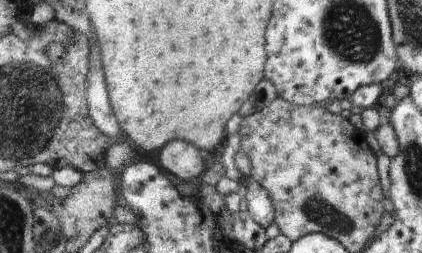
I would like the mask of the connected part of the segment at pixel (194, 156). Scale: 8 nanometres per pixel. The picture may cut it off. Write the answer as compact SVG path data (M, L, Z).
M172 141L166 147L160 149L158 163L165 172L172 173L179 182L188 182L196 179L204 164L200 151L195 145L190 145L186 141Z

